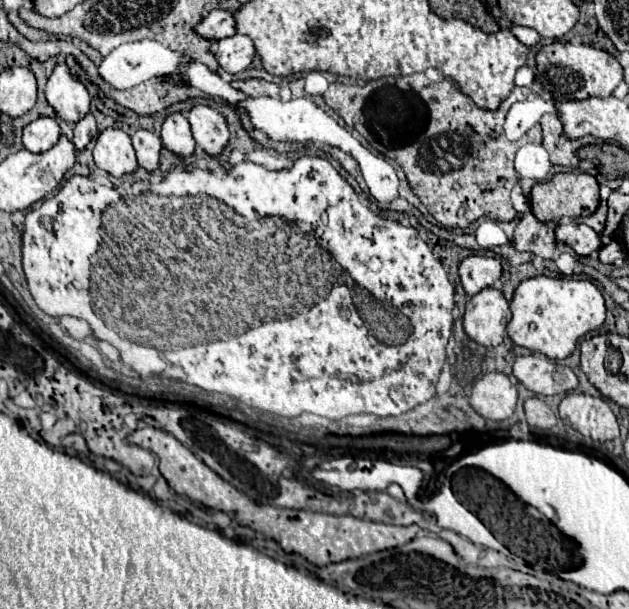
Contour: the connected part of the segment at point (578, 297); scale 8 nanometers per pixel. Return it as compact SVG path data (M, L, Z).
M532 277L522 281L510 301L512 319L506 327L514 345L542 353L550 359L566 359L576 349L576 339L598 329L606 319L604 297L588 279Z

